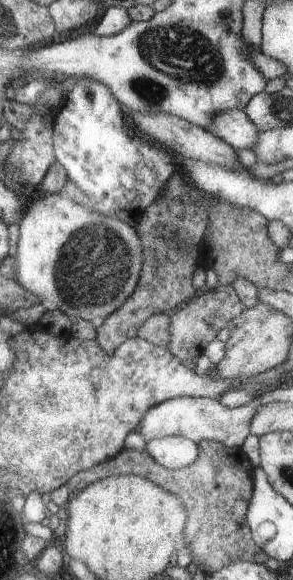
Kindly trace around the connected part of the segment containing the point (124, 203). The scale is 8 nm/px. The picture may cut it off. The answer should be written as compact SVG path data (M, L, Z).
M86 77L76 79L76 86L63 98L52 122L56 162L65 168L68 179L87 194L87 198L93 202L93 211L105 215L129 208L133 214L139 213L141 216L145 208L155 202L173 174L173 158L169 152L151 146L137 136L129 138L121 104L107 86Z

